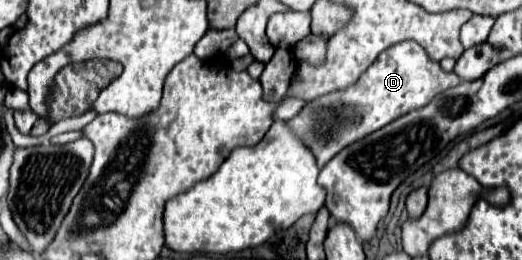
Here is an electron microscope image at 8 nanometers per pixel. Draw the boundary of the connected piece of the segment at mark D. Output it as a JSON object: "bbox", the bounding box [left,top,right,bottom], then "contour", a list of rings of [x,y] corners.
{"bbox":[289,41,461,167],"contour":[[[403,41],[385,49],[355,85],[309,101],[303,111],[289,121],[289,127],[311,147],[317,165],[323,167],[343,147],[389,125],[409,111],[425,107],[433,97],[459,83],[461,79],[453,71],[445,73],[437,61],[427,57],[427,51],[419,43]]]}

